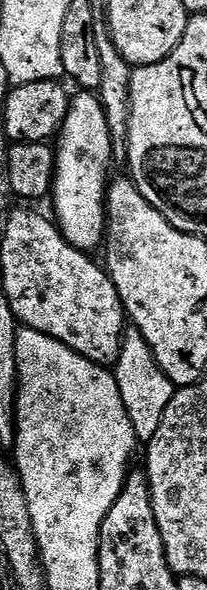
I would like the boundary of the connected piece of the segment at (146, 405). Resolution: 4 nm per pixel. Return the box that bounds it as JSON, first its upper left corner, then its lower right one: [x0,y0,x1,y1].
[114,328,177,444]

